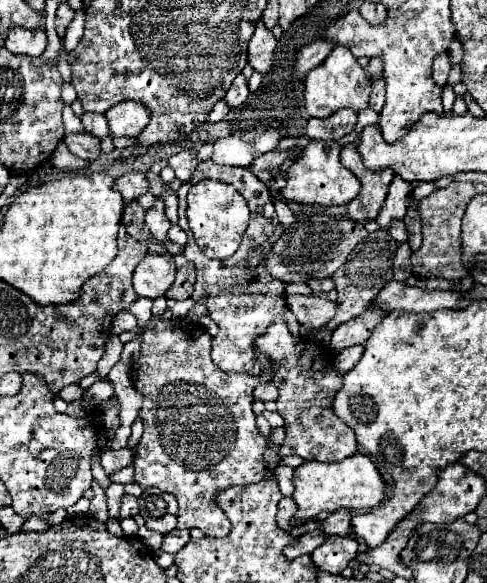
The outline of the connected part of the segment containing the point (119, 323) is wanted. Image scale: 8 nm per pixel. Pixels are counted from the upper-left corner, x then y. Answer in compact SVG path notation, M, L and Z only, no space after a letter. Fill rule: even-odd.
M118 312L114 316L114 322L112 322L112 334L120 336L122 332L128 332L136 328L136 318L130 314L130 312Z

